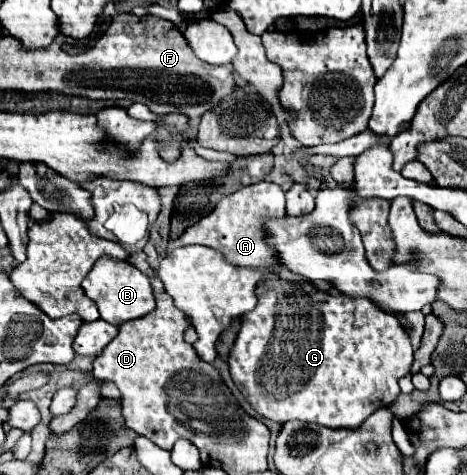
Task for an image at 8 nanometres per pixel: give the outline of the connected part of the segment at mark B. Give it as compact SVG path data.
M101 257L93 265L93 269L89 271L89 275L85 277L81 285L87 297L91 297L97 303L101 319L105 319L111 325L121 325L125 321L143 317L155 309L155 297L151 291L149 277L143 275L137 267L133 267L127 261L115 261L111 257Z

